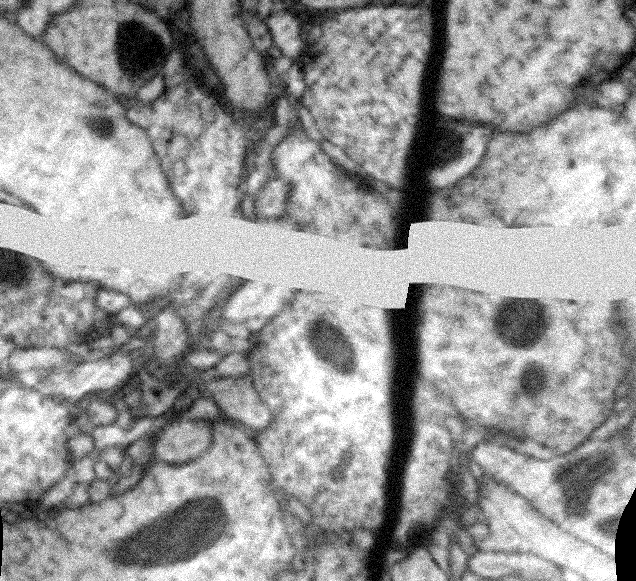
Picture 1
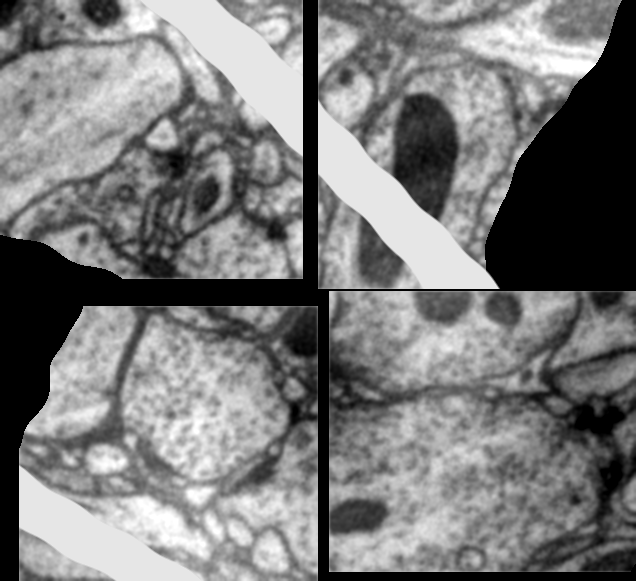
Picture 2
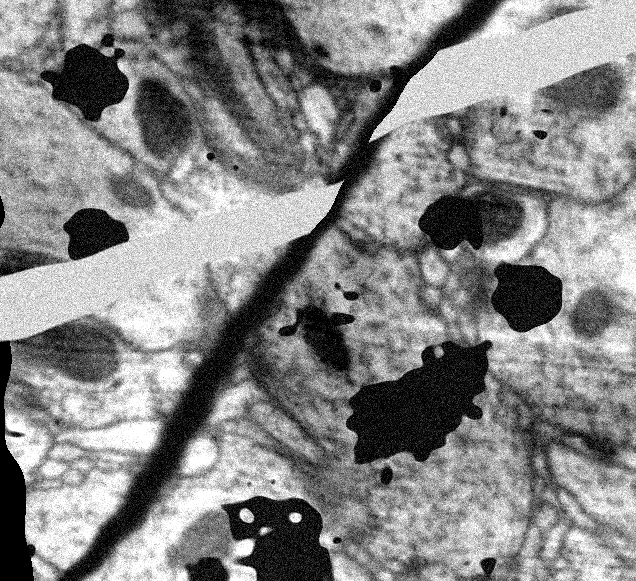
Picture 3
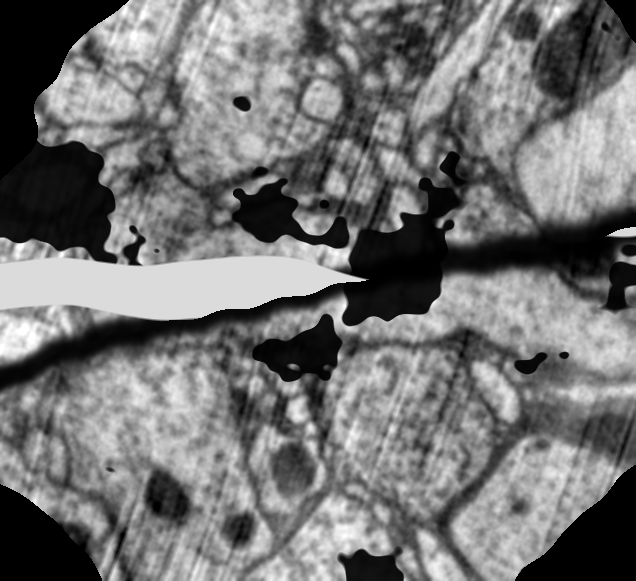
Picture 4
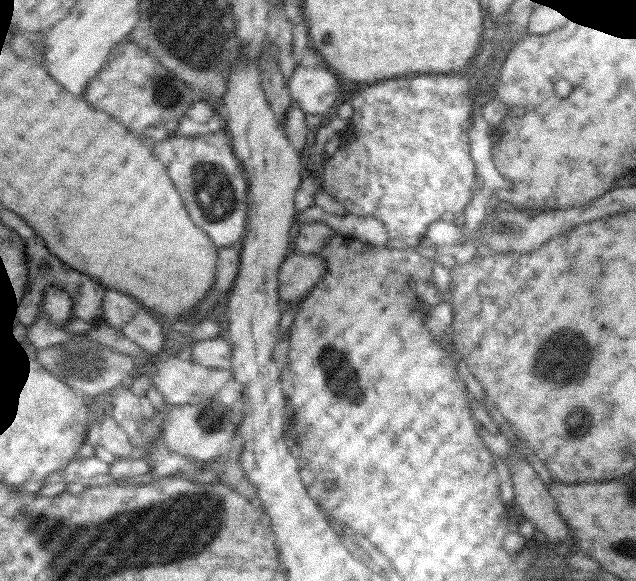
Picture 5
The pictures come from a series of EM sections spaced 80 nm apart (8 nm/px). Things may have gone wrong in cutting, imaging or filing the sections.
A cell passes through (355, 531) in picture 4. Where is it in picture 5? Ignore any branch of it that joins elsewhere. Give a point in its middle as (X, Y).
(625, 111)

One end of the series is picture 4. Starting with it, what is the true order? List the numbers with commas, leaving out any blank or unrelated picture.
4, 3, 1, 2, 5

